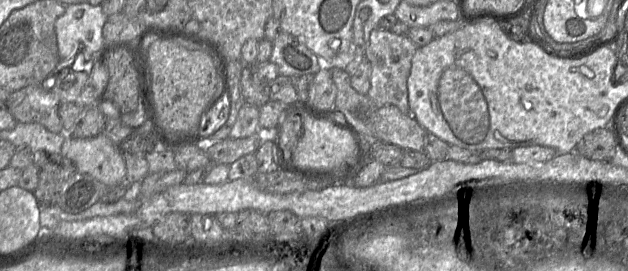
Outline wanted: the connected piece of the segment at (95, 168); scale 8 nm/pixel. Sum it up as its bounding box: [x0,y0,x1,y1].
[61,132,126,186]

